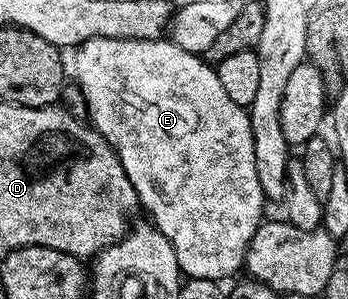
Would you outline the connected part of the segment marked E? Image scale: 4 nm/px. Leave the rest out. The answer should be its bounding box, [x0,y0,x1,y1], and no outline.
[74,38,265,283]

